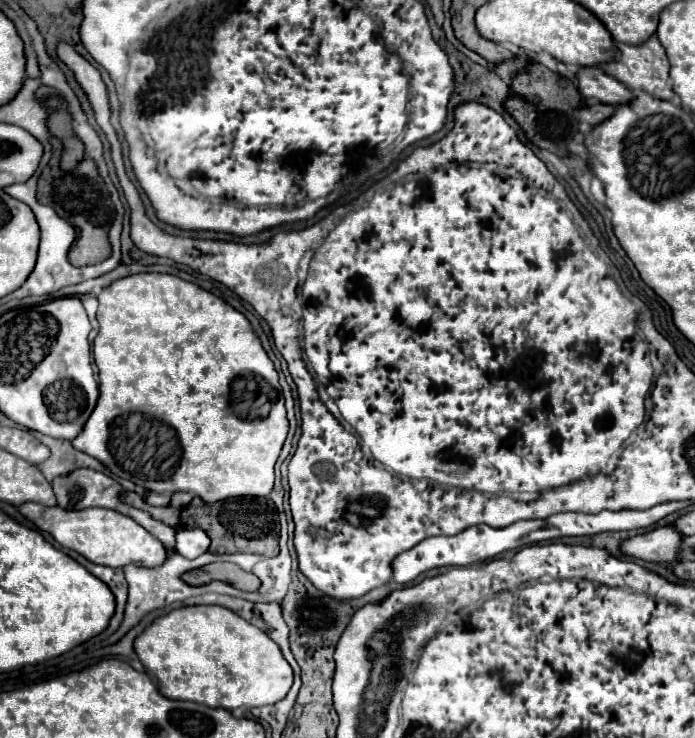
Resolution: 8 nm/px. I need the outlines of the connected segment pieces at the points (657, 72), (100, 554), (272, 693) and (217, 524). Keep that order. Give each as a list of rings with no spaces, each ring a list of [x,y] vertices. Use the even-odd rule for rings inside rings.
[[[656,33],[652,35],[652,39],[648,39],[646,43],[640,45],[626,45],[626,43],[616,43],[618,55],[614,61],[608,61],[604,65],[600,65],[608,75],[616,77],[620,83],[624,83],[630,89],[644,89],[654,97],[660,99],[672,99],[674,93],[670,89],[670,63],[666,57],[664,47],[660,45]]]
[[[24,503],[18,507],[18,511],[28,521],[32,521],[40,531],[50,533],[62,547],[84,555],[88,561],[92,561],[96,565],[156,567],[156,565],[164,563],[164,559],[166,559],[166,549],[160,541],[156,541],[132,517],[112,511],[112,509],[82,509],[82,511],[66,509],[64,511],[58,505],[44,507],[40,503]]]
[[[220,605],[180,607],[154,619],[134,639],[134,653],[144,663],[146,673],[150,677],[156,677],[158,691],[168,699],[194,701],[228,711],[236,707],[254,709],[282,701],[292,687],[292,667],[284,659],[280,647],[264,631]]]
[[[194,497],[180,513],[180,527],[202,529],[210,537],[210,553],[256,553],[262,557],[278,555],[280,521],[276,505],[268,497],[242,497],[228,499],[214,505]]]

